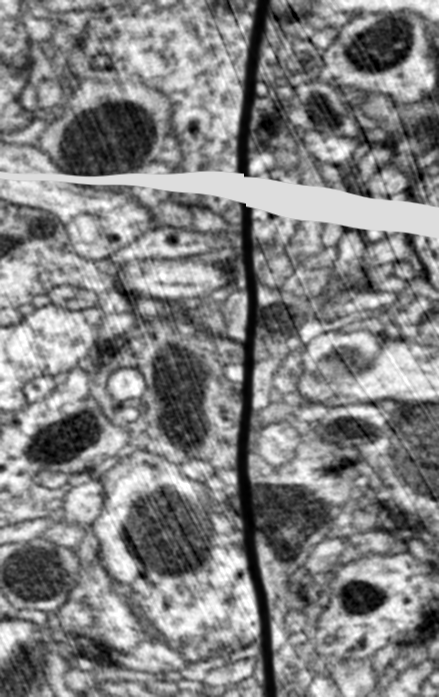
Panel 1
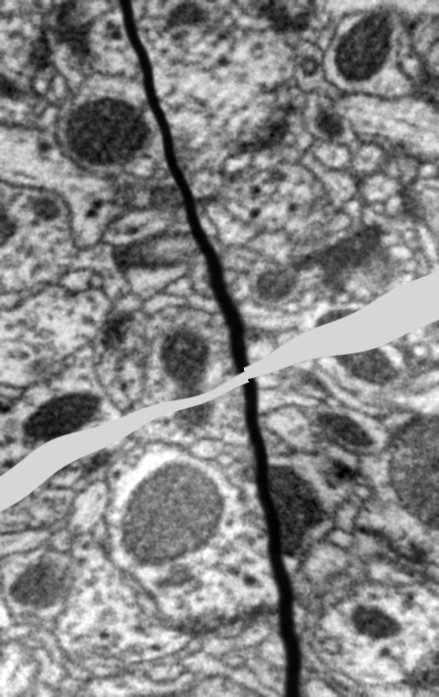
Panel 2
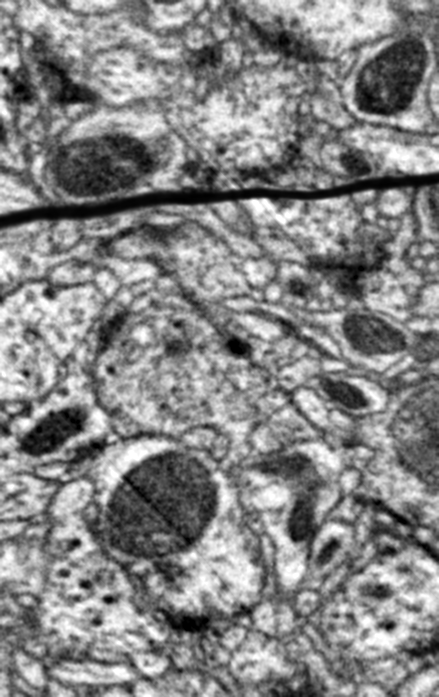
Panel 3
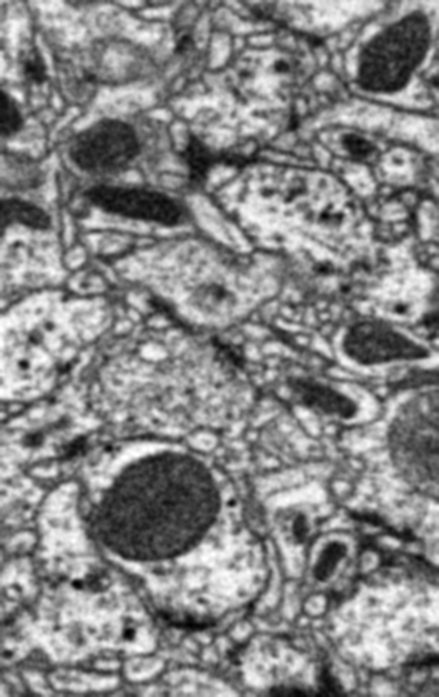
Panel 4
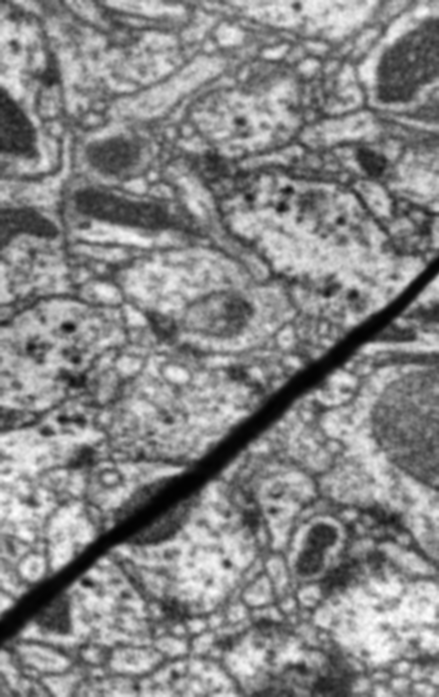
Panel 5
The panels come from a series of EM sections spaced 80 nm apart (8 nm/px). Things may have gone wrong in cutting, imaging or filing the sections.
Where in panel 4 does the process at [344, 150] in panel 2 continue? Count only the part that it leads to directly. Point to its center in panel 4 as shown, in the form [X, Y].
[360, 177]

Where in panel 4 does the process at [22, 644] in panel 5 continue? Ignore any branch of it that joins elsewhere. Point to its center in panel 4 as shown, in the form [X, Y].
[75, 680]

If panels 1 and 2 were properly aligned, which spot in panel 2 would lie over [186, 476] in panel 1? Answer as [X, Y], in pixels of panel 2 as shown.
[191, 456]

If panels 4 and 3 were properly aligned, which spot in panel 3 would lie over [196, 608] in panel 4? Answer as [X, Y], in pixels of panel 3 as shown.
[199, 609]

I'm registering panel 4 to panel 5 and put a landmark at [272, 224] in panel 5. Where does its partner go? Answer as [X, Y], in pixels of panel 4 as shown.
[258, 208]

